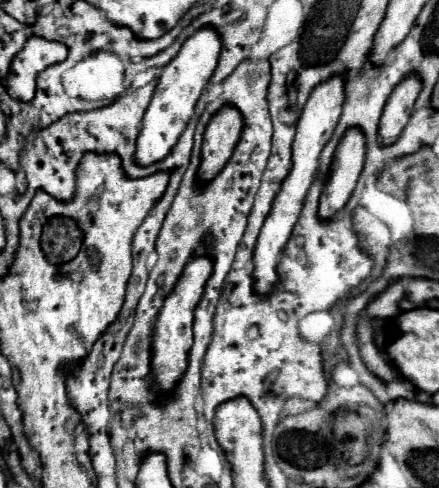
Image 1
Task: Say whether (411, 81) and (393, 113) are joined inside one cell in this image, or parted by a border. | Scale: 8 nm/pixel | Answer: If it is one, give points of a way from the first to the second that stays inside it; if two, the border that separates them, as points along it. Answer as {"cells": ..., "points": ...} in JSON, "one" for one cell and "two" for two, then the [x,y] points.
{"cells":"one","points":[[406,99]]}

